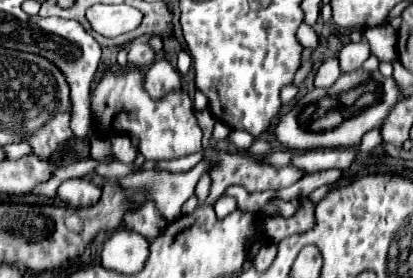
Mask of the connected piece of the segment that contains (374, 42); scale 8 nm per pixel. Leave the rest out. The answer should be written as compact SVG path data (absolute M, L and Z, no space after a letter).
M391 24L385 26L377 26L377 28L367 28L365 30L365 38L371 44L371 52L377 54L379 60L387 60L393 62L397 58L397 32L393 30Z

